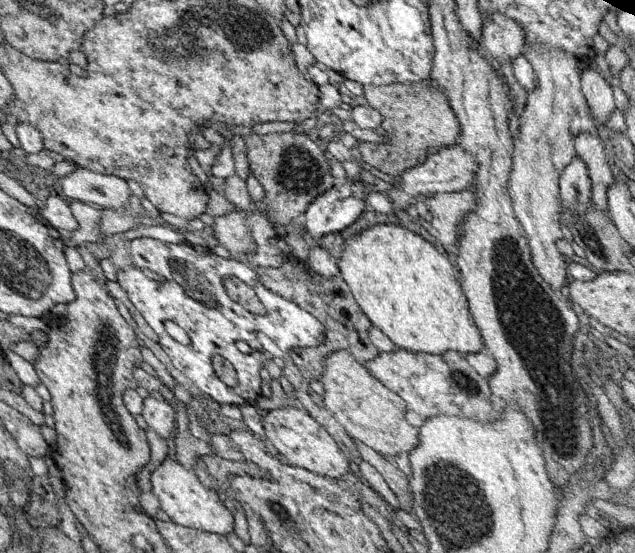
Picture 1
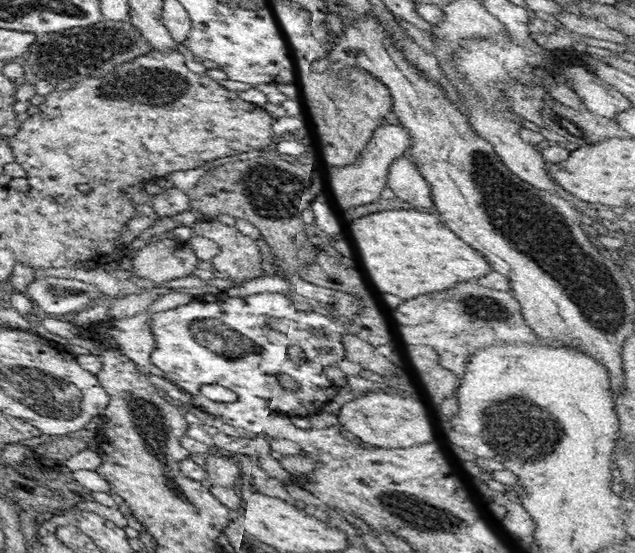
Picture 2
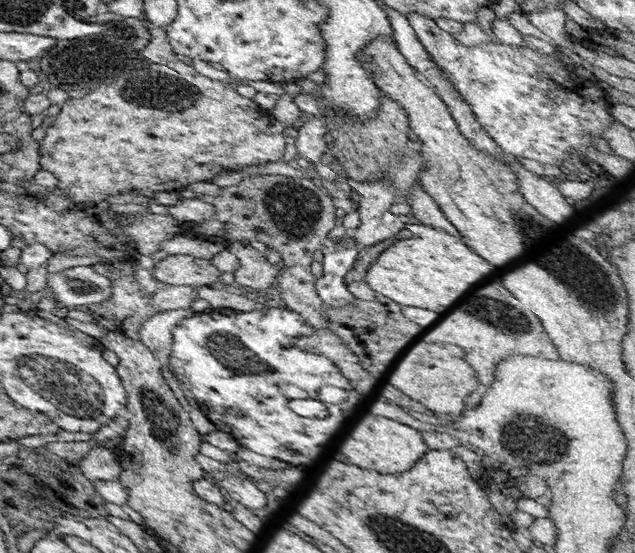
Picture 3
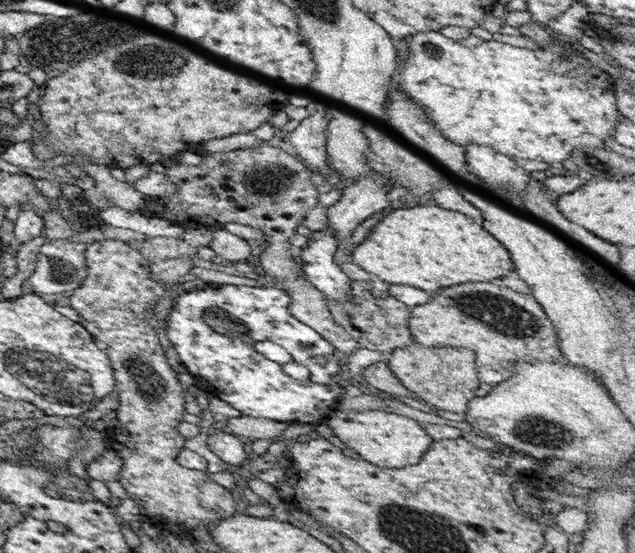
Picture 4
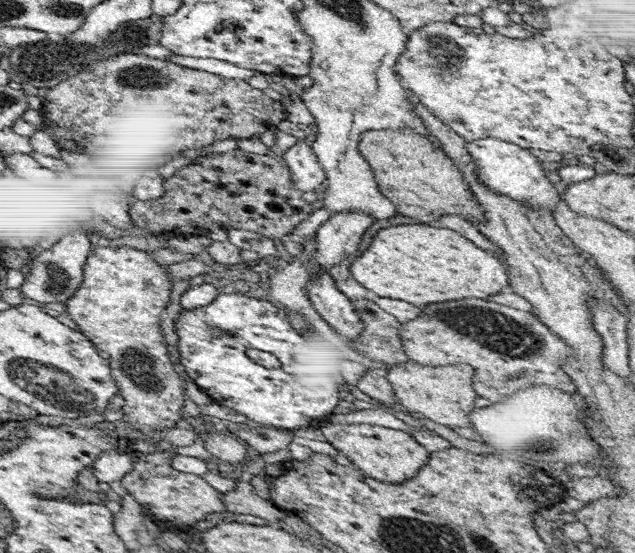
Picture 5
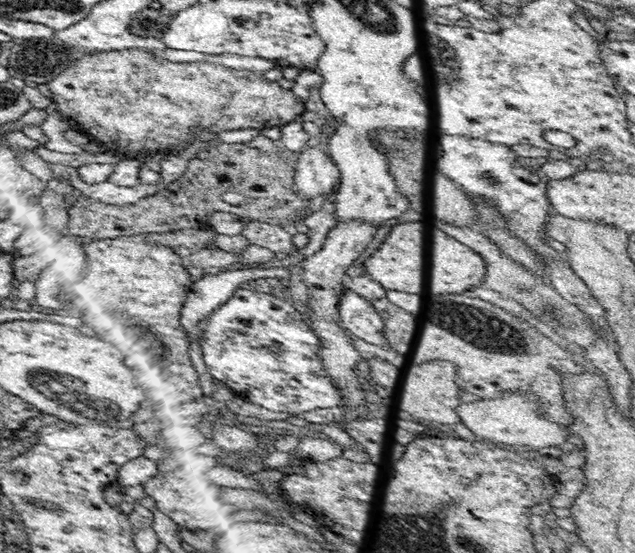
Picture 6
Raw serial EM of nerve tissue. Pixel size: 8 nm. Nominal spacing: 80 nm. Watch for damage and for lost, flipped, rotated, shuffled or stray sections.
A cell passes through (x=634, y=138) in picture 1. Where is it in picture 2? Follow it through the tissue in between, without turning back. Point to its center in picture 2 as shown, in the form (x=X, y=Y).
(x=581, y=25)

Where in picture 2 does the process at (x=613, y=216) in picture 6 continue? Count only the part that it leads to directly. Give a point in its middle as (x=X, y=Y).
(x=612, y=172)

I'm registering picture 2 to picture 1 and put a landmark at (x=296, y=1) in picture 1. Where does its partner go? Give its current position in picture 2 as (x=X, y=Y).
(x=194, y=41)

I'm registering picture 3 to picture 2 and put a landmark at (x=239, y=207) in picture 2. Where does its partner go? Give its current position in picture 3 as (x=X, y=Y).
(x=263, y=225)

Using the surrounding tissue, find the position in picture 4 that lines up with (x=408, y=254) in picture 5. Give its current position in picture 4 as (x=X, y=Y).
(x=415, y=239)

